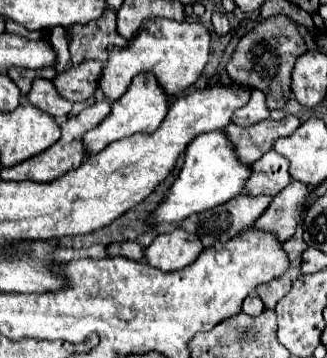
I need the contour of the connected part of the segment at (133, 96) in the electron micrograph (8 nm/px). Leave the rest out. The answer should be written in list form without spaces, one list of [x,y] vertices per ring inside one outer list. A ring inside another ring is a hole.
[[[154,73],[136,75],[132,85],[128,87],[128,91],[118,101],[112,103],[110,115],[98,127],[94,127],[92,131],[88,131],[84,135],[84,145],[86,145],[88,153],[98,153],[112,141],[130,137],[134,133],[154,133],[154,129],[158,129],[158,125],[164,121],[164,117],[168,113],[168,99],[170,97],[158,85],[158,79],[154,77]]]

